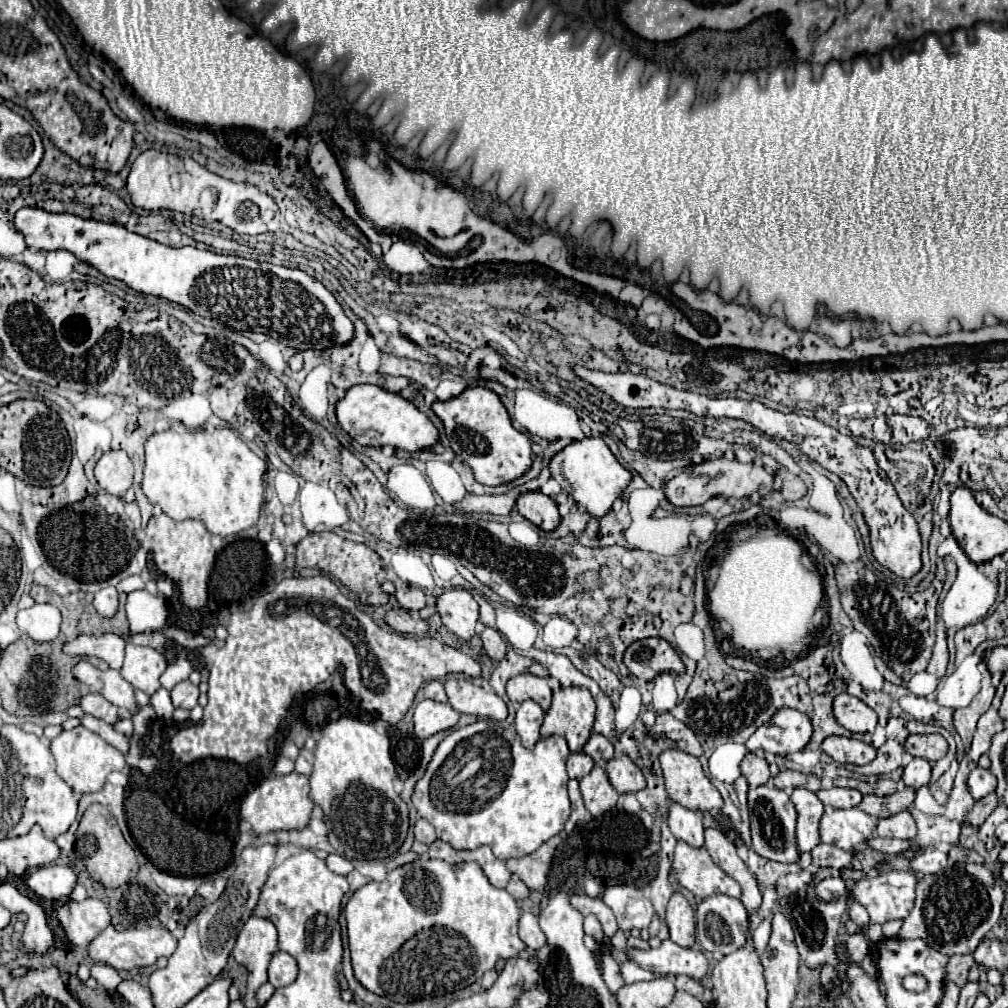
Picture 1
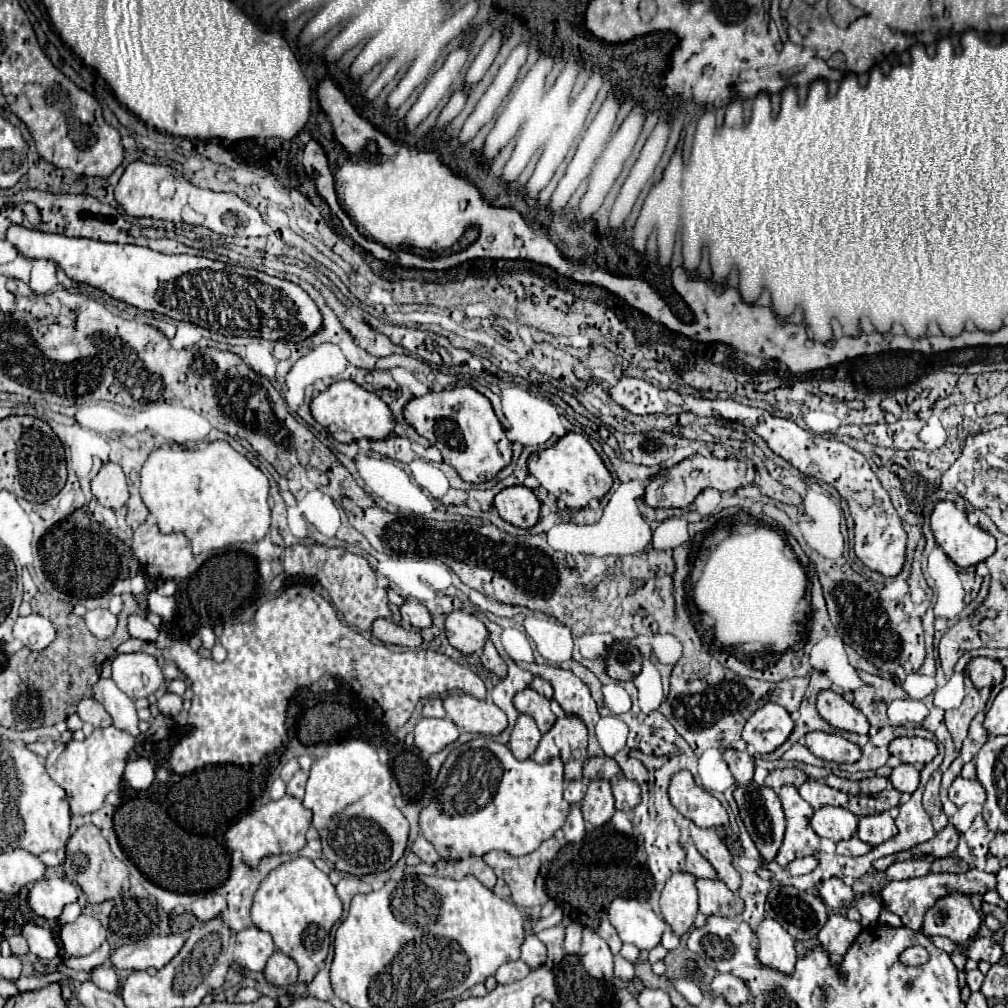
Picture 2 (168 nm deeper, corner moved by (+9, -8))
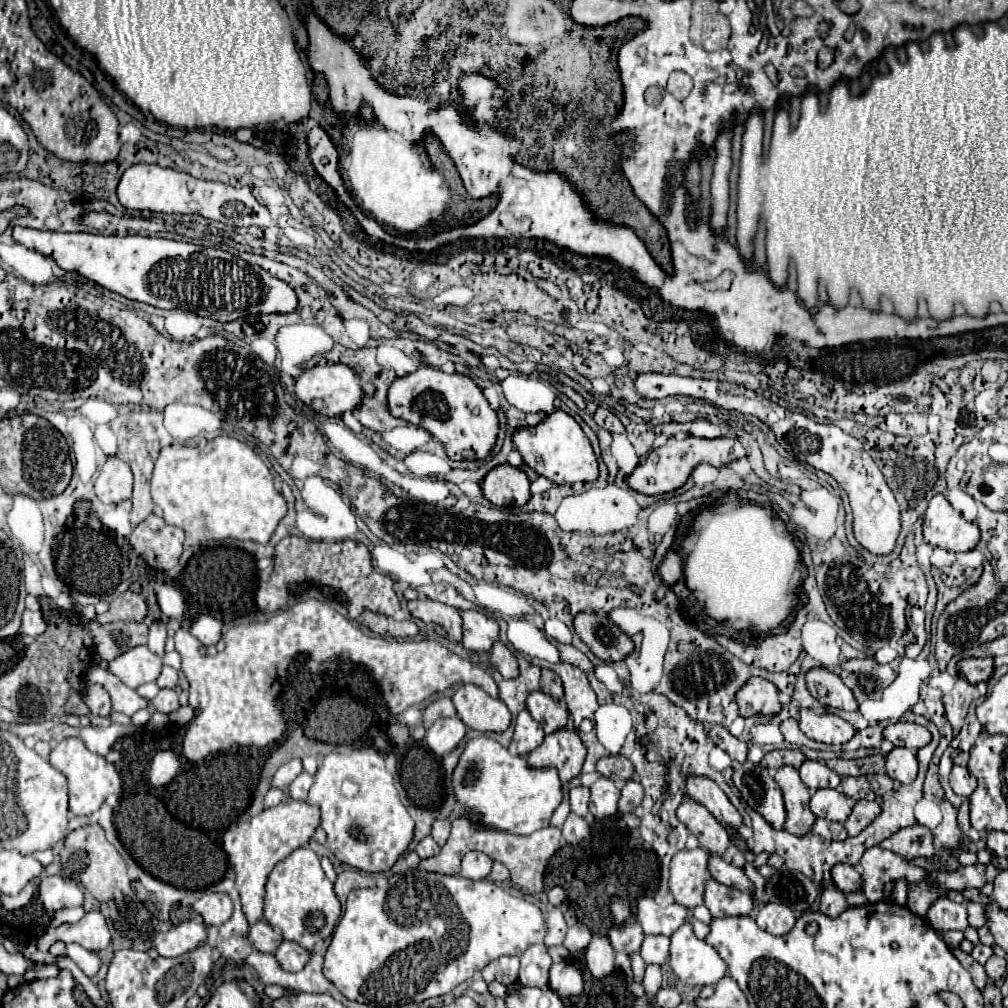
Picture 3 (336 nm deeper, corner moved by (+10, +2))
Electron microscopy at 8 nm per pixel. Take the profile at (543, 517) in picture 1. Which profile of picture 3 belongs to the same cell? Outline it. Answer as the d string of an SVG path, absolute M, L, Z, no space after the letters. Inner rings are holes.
M498 465L482 481L484 497L496 507L516 507L530 499L530 481L526 473L512 465Z

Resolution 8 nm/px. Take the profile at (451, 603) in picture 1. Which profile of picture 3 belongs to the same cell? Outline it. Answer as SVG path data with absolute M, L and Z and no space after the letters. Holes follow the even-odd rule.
M462 611L464 637L462 645L470 651L490 651L498 641L498 623L482 611Z

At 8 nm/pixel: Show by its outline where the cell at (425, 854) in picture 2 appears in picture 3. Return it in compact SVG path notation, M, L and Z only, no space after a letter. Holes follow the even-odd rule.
M424 837L424 839L418 843L416 853L420 855L420 859L428 859L428 857L432 857L432 855L438 855L438 853L440 853L440 847L438 847L438 843L436 843L432 837Z

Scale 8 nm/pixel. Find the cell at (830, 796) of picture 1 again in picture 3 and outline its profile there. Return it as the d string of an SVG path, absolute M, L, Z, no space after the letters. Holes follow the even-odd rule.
M806 759L802 765L800 765L800 777L802 777L802 783L808 787L808 789L824 789L824 787L838 787L840 785L840 775L832 769L828 769L824 763L820 761L810 761Z

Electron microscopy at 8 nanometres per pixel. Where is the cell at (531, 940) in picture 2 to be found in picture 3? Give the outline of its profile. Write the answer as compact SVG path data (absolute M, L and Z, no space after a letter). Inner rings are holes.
M532 945L520 957L520 983L528 987L544 987L548 983L548 971L552 957L546 945Z

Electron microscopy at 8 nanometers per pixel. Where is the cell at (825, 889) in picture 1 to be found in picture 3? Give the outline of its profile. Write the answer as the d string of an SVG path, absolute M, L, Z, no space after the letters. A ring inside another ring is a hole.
M838 863L832 867L832 879L834 879L836 887L846 895L852 891L860 891L860 887L862 887L860 871L846 863Z

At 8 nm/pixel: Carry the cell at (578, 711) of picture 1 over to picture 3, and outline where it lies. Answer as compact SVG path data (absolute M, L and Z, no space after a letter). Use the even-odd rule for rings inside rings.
M560 729L546 735L544 743L528 755L530 767L554 767L560 775L560 781L568 783L580 775L582 763L586 757L586 747L582 745L576 731Z

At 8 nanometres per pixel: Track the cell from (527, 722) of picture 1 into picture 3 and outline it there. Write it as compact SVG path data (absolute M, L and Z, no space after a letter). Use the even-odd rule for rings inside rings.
M526 709L516 717L514 741L518 745L520 755L528 755L530 751L534 751L544 741L544 731L542 731L540 723L536 723Z

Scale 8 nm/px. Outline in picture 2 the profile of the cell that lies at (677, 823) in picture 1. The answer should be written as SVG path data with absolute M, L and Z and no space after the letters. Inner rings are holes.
M683 841L681 843L685 849L685 871L693 873L695 877L707 877L707 879L715 879L715 871L709 865L709 861L695 849L693 843Z

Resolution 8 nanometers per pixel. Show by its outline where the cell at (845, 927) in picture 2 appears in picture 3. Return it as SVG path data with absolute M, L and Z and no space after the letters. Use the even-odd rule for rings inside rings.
M828 883L820 895L820 911L828 917L838 917L842 911L848 909L846 895L834 887L834 883Z

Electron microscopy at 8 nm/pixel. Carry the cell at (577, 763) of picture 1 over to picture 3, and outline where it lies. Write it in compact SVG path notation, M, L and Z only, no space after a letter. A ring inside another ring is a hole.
M574 787L574 789L570 789L572 813L576 813L580 817L586 817L588 815L588 801L590 801L588 787Z

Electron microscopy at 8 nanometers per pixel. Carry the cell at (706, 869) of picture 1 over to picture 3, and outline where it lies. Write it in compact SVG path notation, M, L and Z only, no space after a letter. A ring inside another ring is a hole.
M710 879L704 893L704 905L710 909L712 917L730 917L730 915L752 915L752 895L748 891L738 891Z

